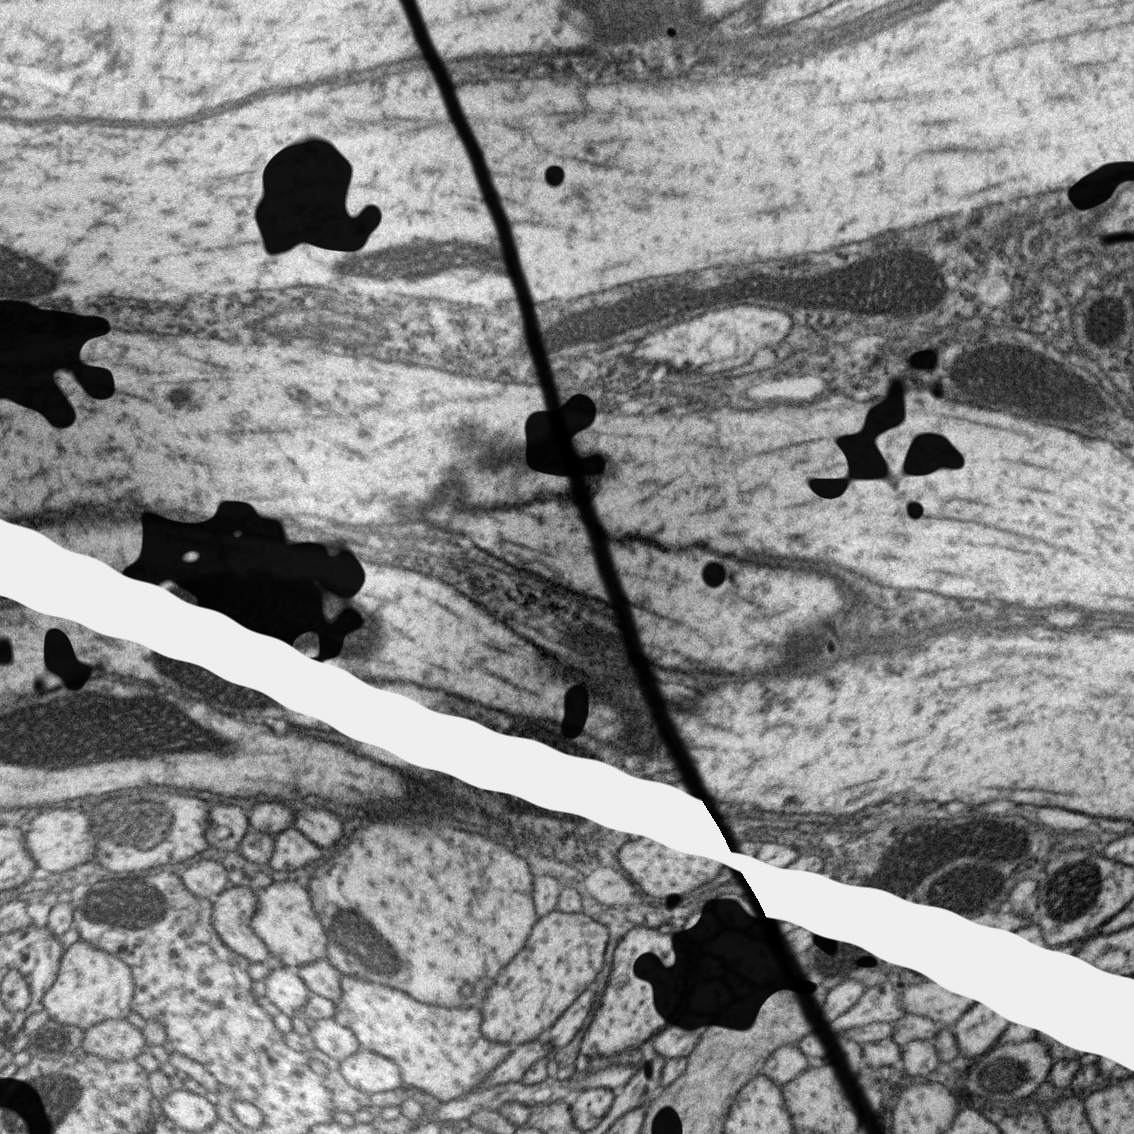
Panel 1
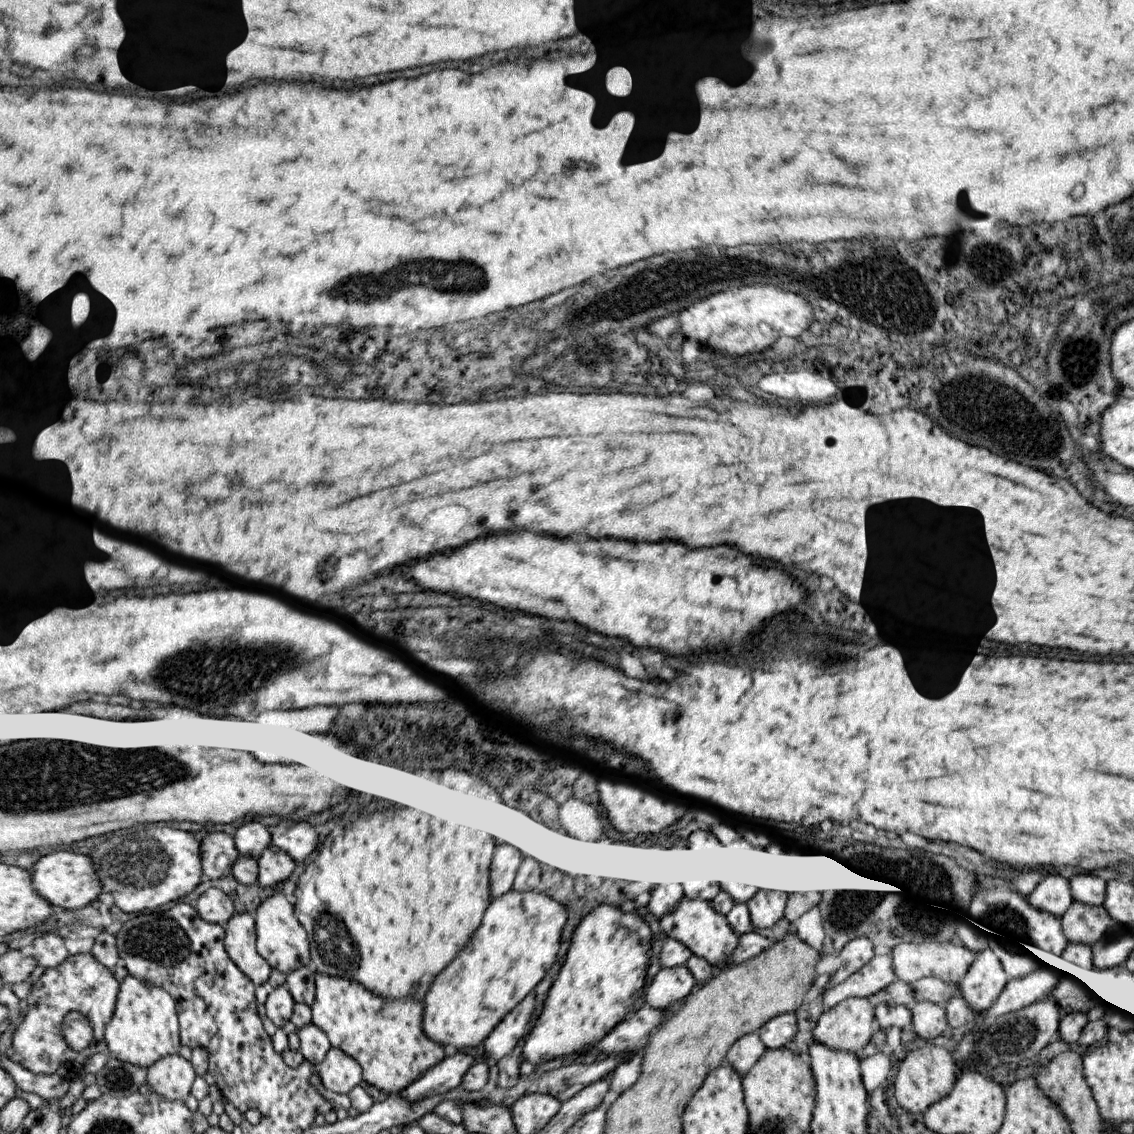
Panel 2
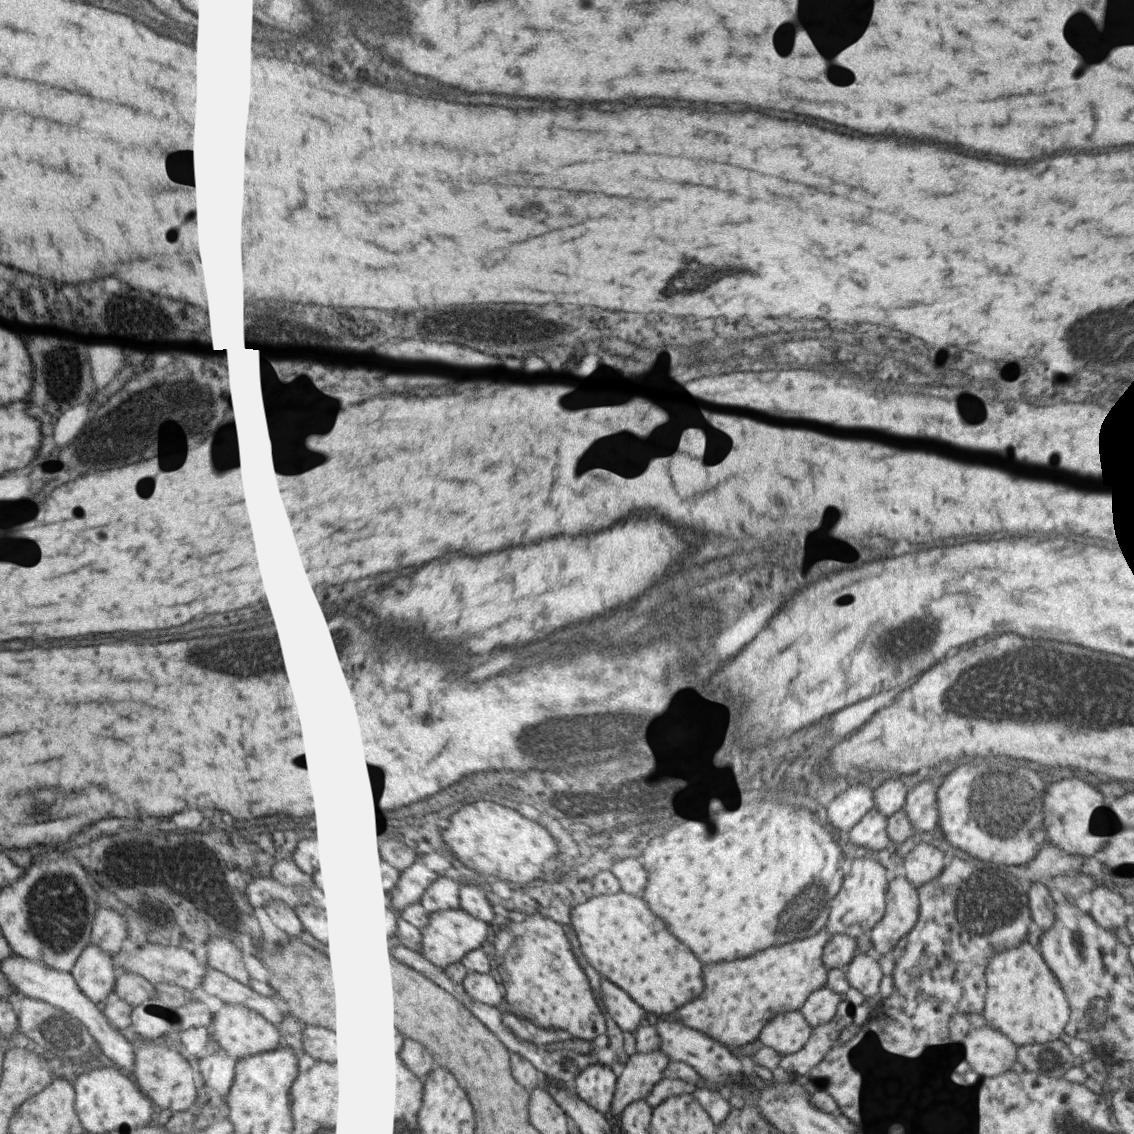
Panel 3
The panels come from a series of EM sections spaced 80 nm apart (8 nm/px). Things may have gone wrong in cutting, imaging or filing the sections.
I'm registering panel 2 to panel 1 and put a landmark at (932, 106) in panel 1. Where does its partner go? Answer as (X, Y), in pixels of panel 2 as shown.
(911, 106)

